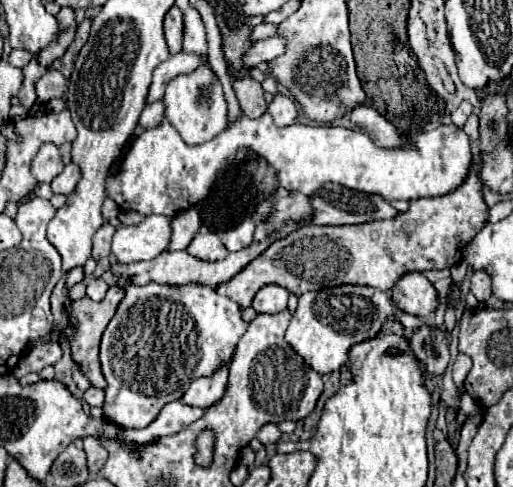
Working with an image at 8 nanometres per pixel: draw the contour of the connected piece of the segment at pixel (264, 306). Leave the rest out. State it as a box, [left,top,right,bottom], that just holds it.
[252,284,290,314]

